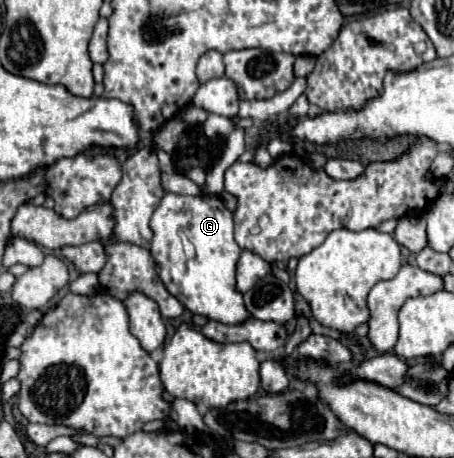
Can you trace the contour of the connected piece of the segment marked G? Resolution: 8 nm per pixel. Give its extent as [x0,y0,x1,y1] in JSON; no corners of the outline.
[150,193,248,323]

